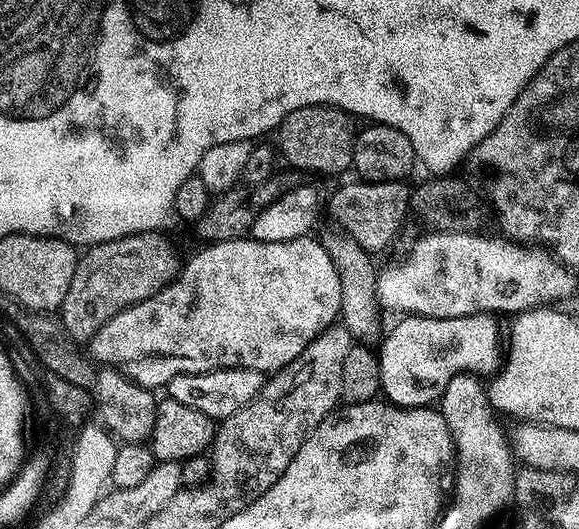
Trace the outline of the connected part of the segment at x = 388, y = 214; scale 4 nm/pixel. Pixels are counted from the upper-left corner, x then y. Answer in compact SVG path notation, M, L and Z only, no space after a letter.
M353 179L350 185L341 185L329 197L329 213L340 232L351 235L359 247L363 247L371 255L377 255L380 249L385 249L397 237L401 224L411 213L411 189L405 181L362 181Z

